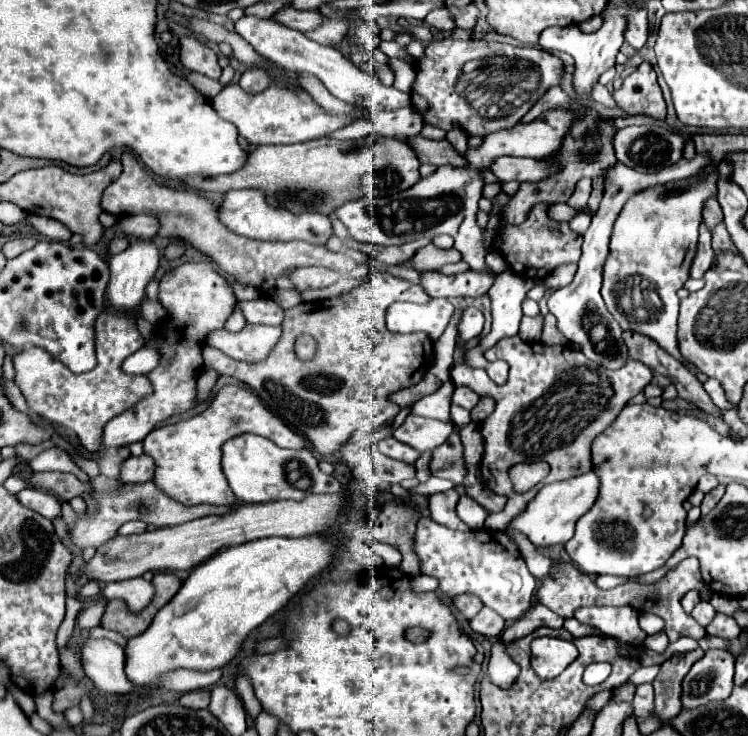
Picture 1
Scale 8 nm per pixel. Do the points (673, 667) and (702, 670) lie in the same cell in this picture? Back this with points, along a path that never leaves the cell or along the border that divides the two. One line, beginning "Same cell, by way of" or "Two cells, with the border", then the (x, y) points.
Two cells, with the border (683, 709), (681, 701), (683, 692), (682, 682), (688, 675), (690, 668), (704, 656), (705, 652)

